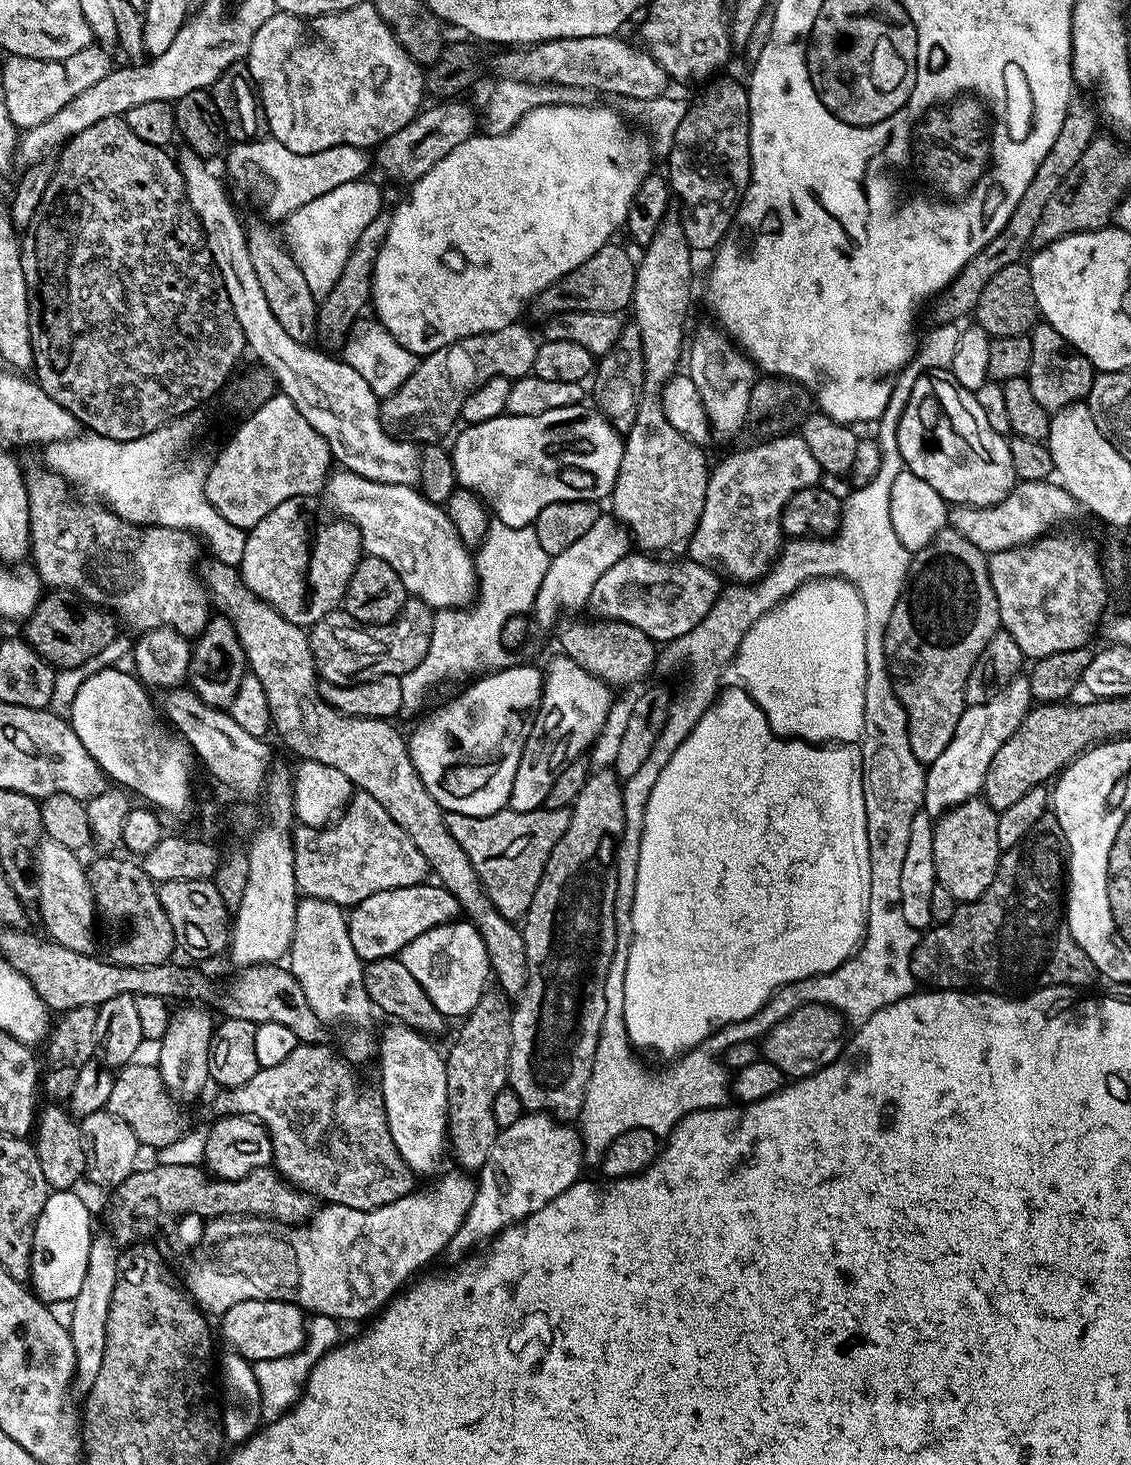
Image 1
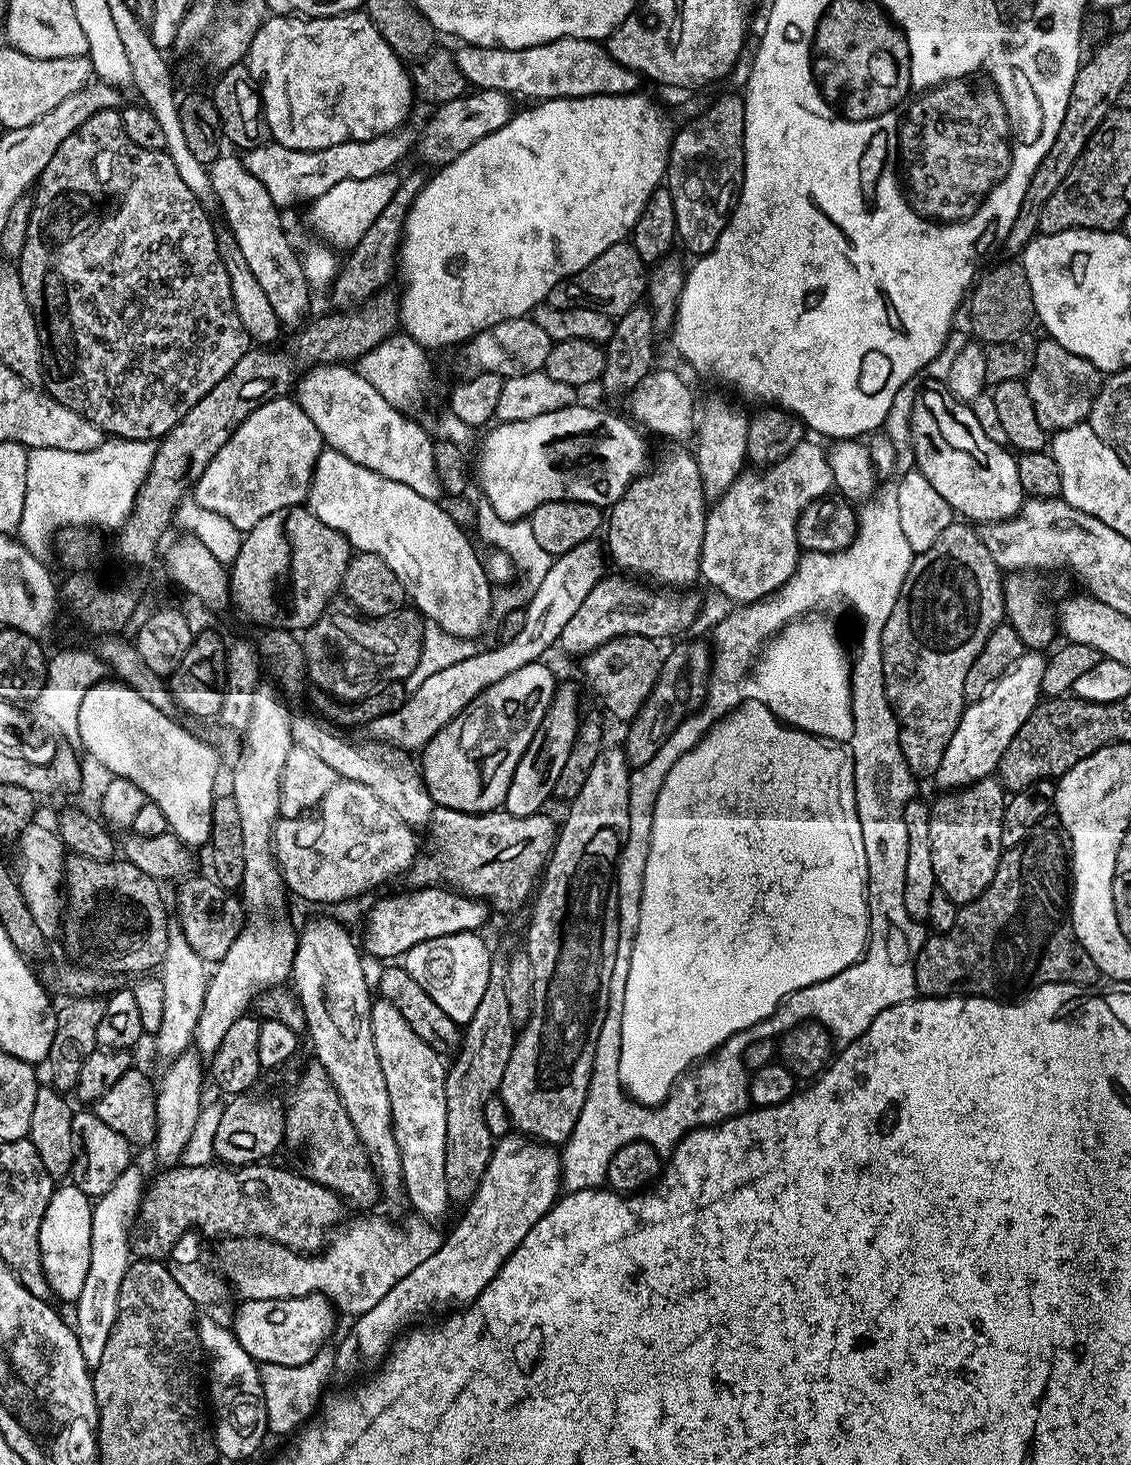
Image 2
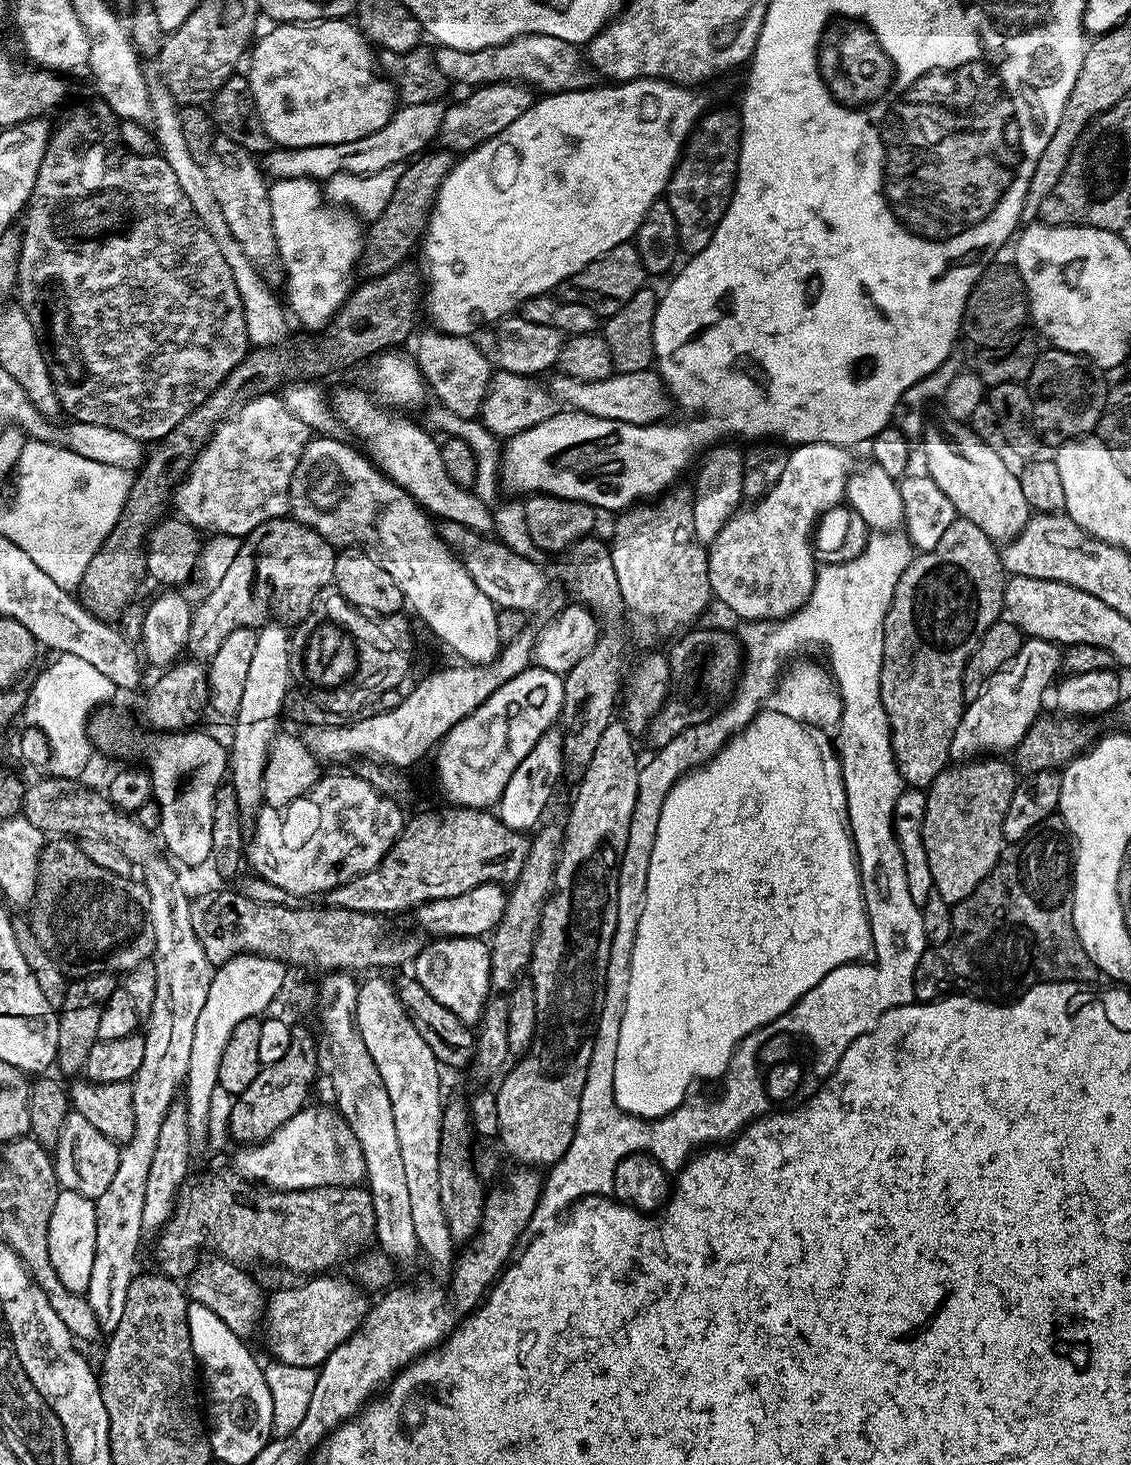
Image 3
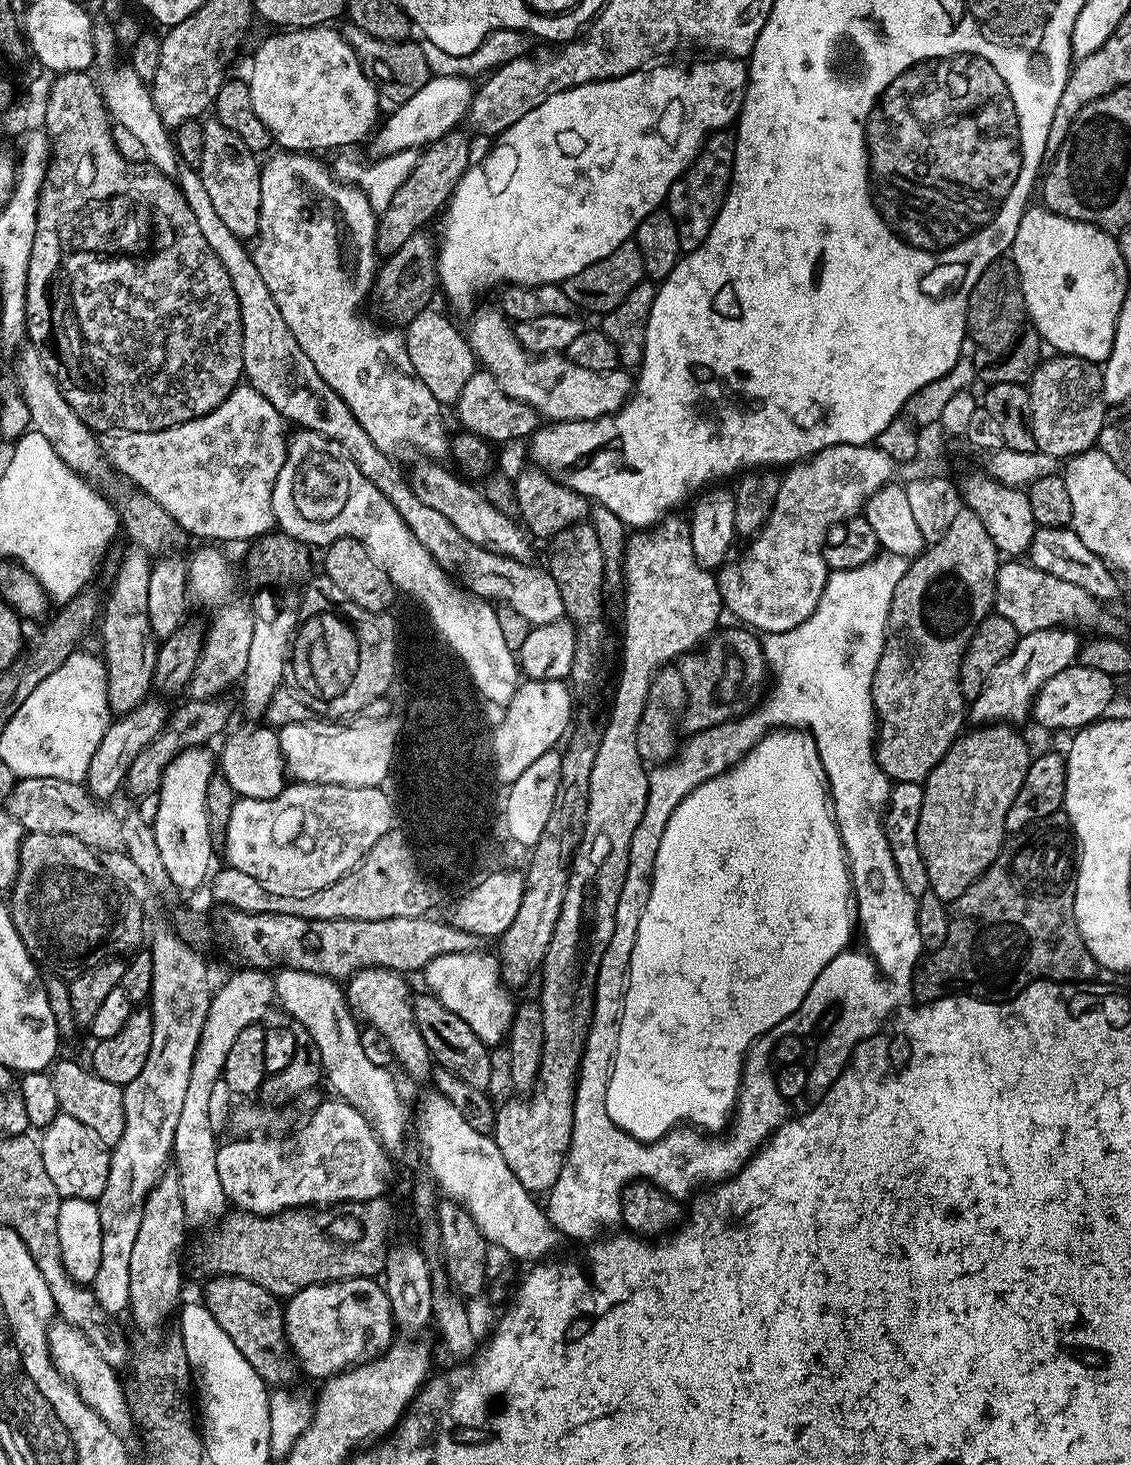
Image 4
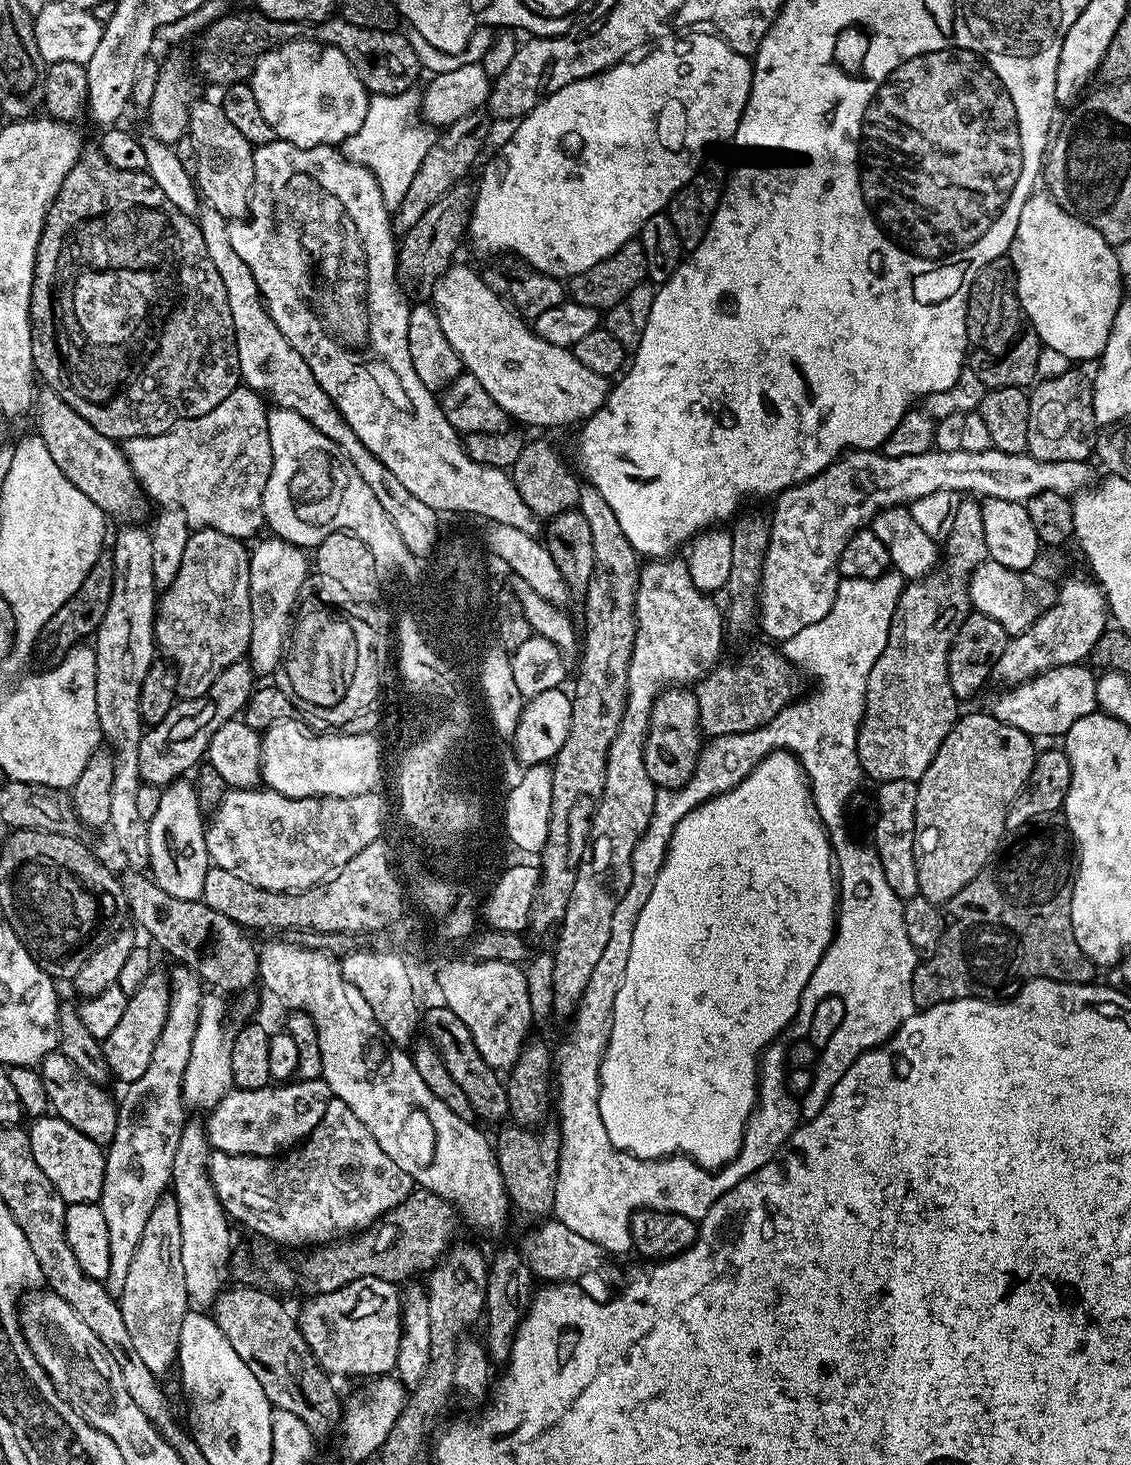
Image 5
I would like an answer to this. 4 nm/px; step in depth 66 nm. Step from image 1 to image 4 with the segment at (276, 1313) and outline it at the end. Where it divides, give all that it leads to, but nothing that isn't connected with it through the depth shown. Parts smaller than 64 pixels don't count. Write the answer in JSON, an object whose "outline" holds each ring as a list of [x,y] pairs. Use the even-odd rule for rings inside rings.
{"outline":[[[371,1276],[311,1284],[287,1297],[283,1310],[285,1338],[291,1355],[312,1376],[333,1376],[361,1363],[367,1348],[372,1354],[380,1354],[393,1343],[390,1298],[385,1285]]]}

